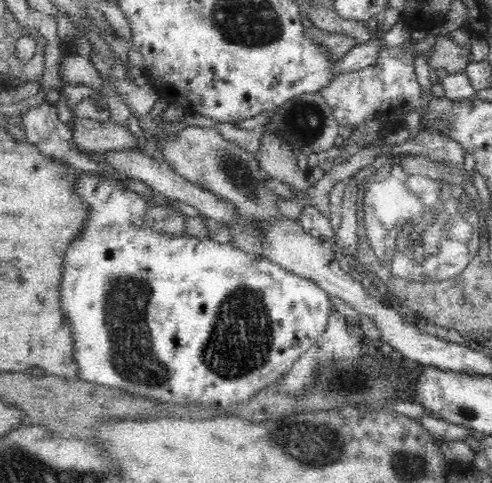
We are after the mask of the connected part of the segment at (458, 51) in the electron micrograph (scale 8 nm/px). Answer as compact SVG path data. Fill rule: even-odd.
M436 33L436 42L428 53L430 66L446 67L449 73L464 70L472 62L472 50L466 44L457 44L445 33Z

